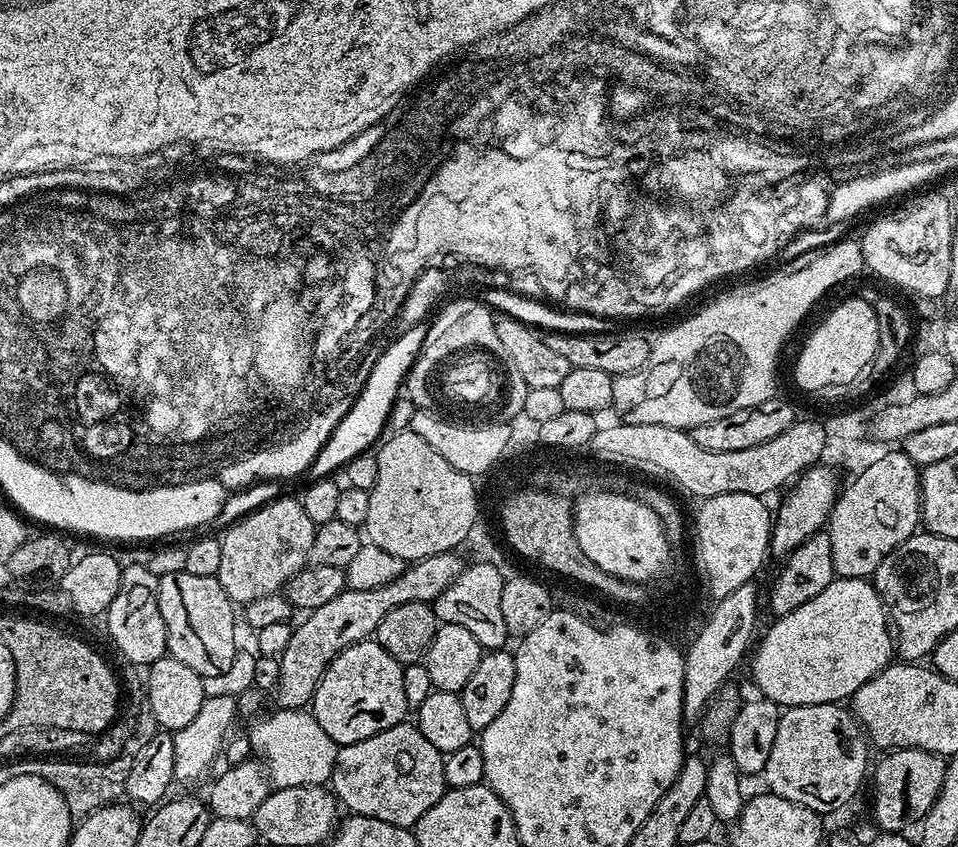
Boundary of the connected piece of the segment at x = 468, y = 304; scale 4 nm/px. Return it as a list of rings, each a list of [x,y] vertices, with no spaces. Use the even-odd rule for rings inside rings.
[[[455,298],[447,301],[440,313],[431,317],[428,324],[428,333],[418,350],[415,362],[410,366],[410,370],[404,375],[402,394],[414,402],[418,408],[431,409],[432,392],[428,389],[428,383],[432,380],[432,371],[443,362],[447,356],[452,356],[455,352],[460,352],[463,348],[485,348],[488,352],[493,352],[501,362],[507,361],[508,355],[498,339],[498,330],[494,330],[494,312],[490,310],[480,300],[470,300],[474,298]]]

